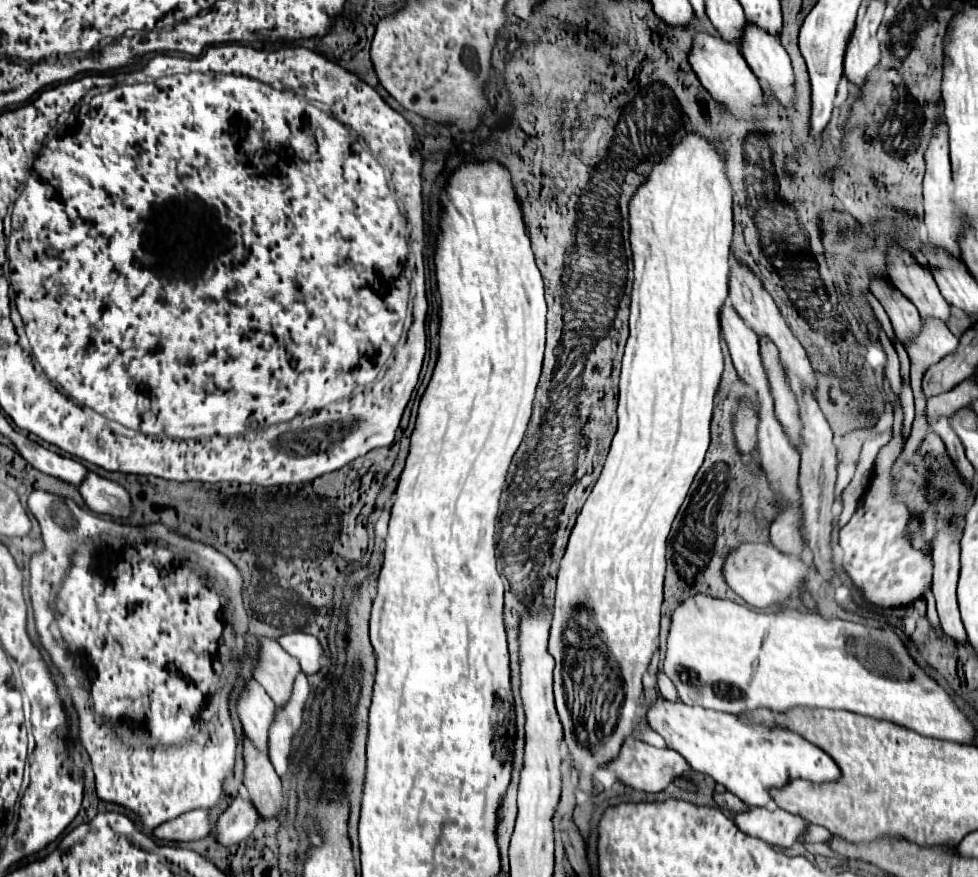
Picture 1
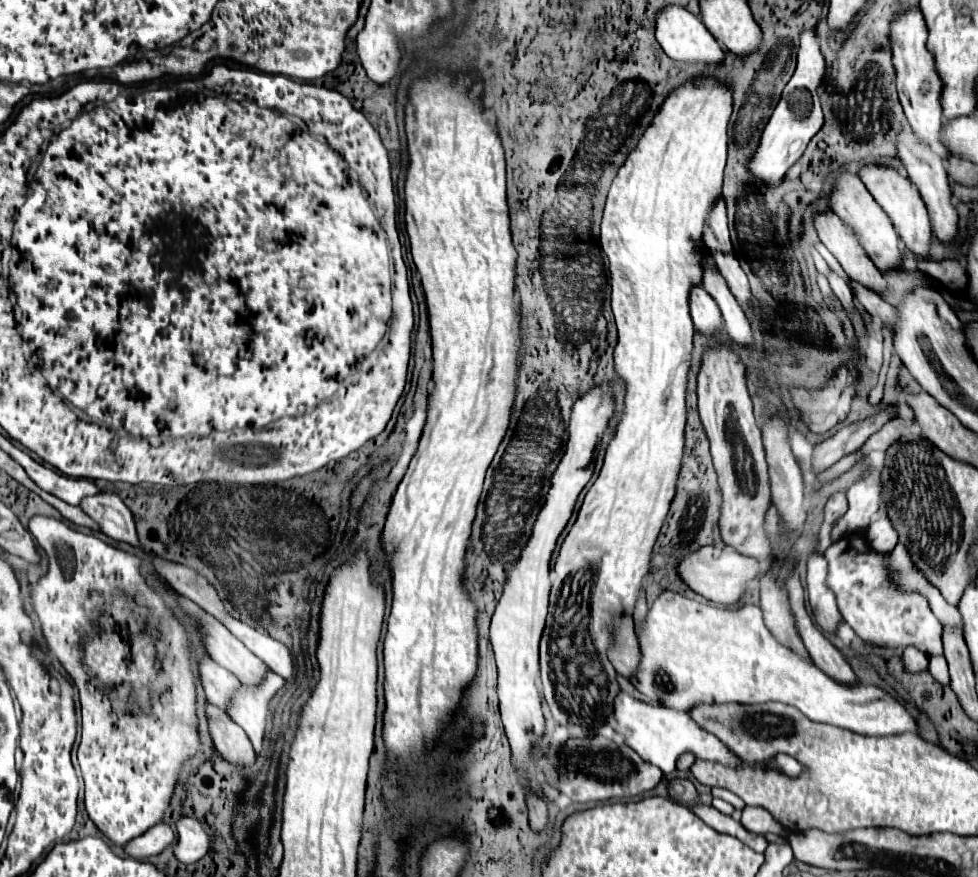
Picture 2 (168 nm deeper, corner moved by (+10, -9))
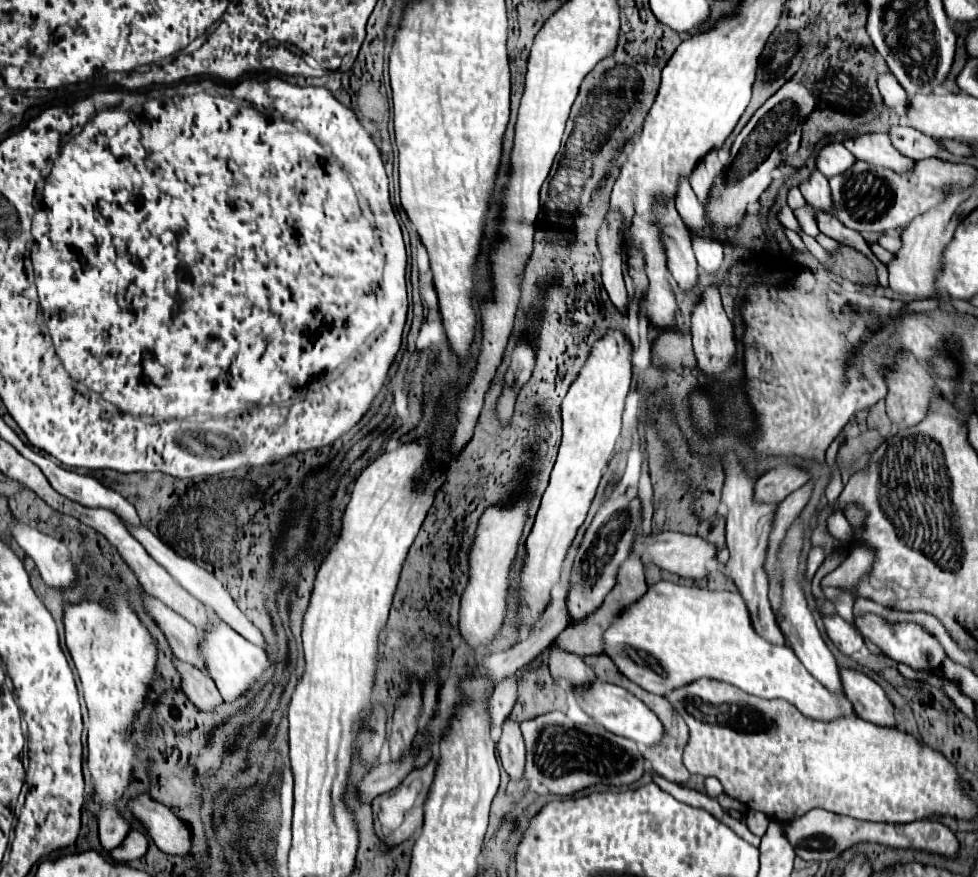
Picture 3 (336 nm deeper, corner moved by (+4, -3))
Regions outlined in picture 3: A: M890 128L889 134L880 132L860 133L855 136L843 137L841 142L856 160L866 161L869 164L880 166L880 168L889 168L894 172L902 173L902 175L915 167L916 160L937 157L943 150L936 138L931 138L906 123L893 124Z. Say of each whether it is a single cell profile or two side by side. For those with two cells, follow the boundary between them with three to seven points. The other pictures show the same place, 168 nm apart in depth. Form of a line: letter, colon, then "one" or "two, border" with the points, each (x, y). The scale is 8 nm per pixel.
A: two, border (888, 134), (891, 143), (900, 152), (915, 160)

